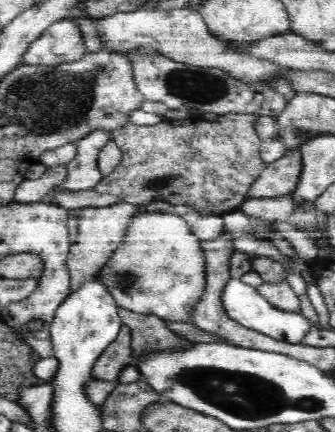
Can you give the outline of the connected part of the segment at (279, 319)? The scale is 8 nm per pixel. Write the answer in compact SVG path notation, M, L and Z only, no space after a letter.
M230 279L228 284L224 286L221 299L226 315L232 320L239 322L245 328L262 332L263 335L270 336L278 341L300 344L312 328L311 320L305 313L284 311L280 307L274 307L268 299L264 299L264 295L260 295L255 286L242 282L242 279Z

